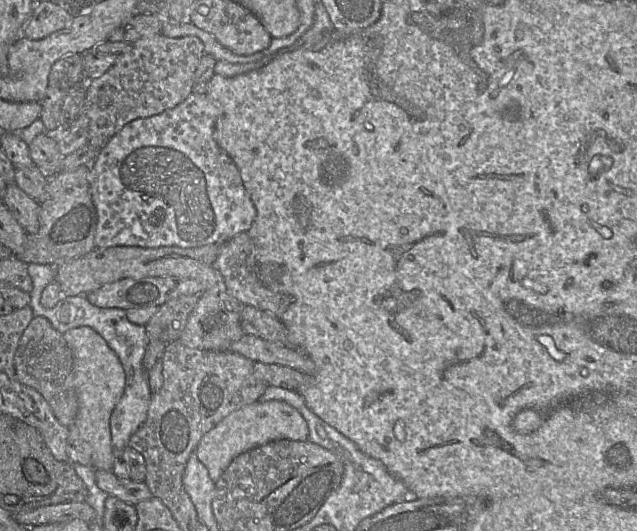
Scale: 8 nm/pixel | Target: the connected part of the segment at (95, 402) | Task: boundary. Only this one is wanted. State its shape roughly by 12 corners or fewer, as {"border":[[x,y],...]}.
{"border":[[92,328],[62,335],[73,357],[74,424],[95,470],[112,471],[110,416],[124,369]]}

